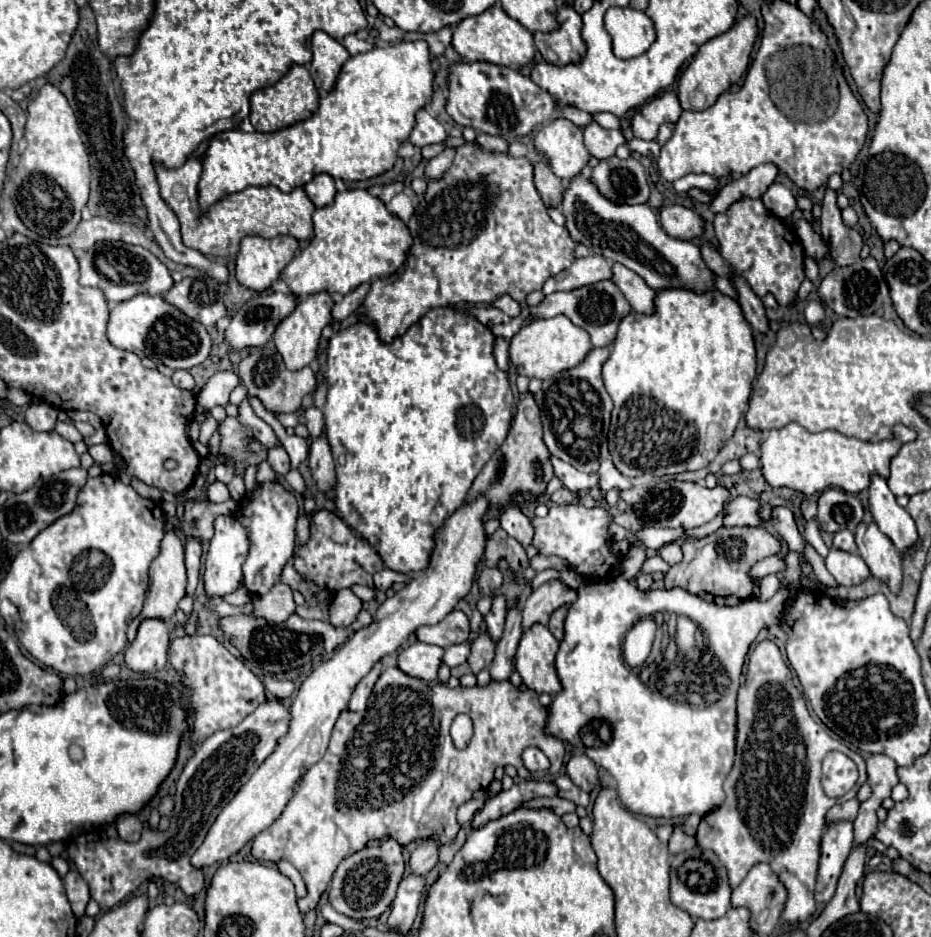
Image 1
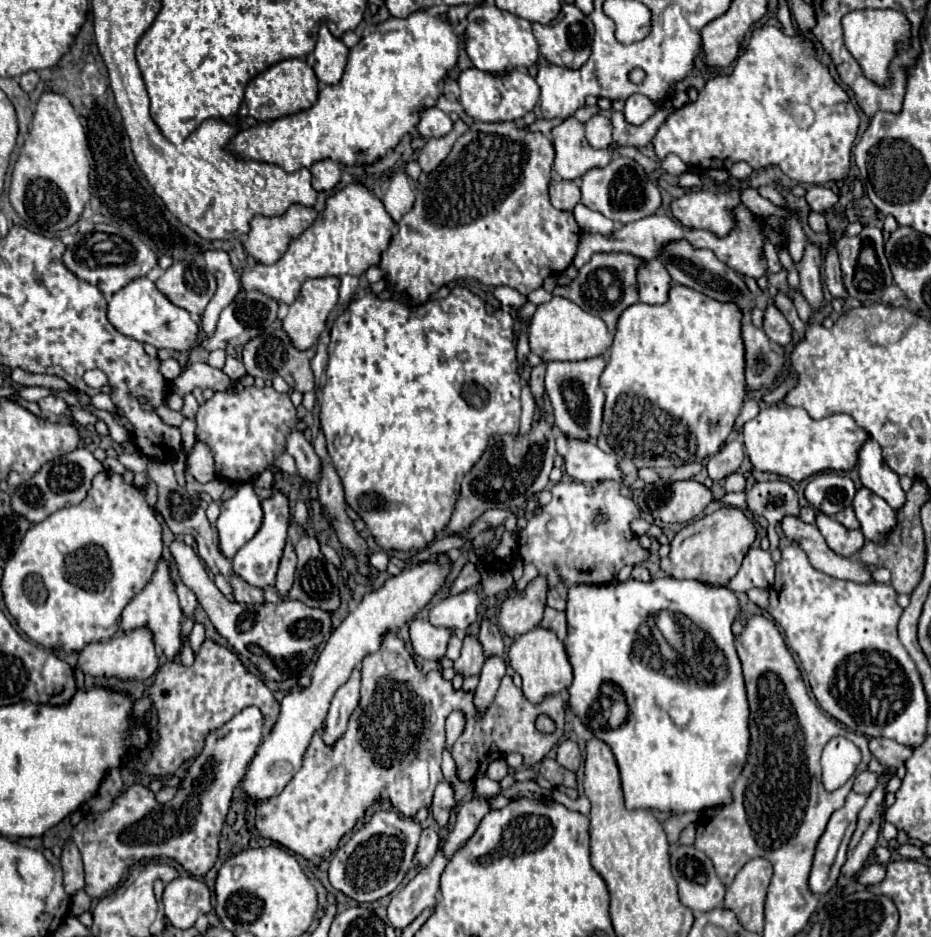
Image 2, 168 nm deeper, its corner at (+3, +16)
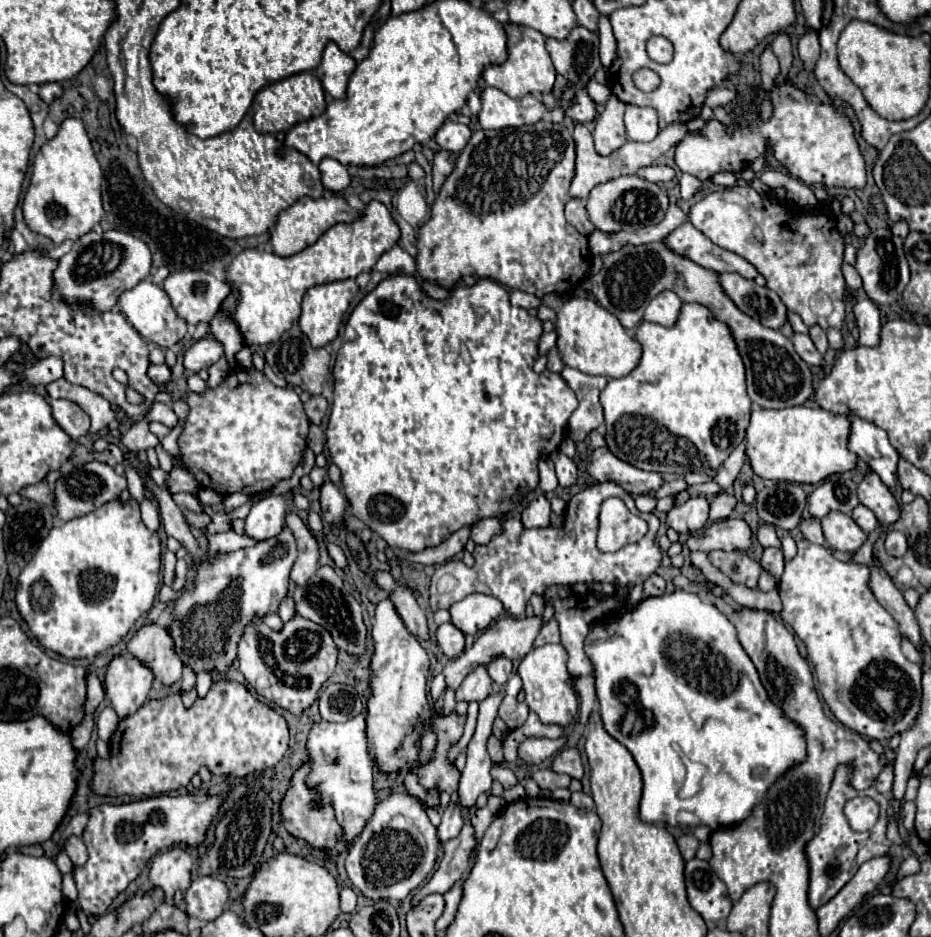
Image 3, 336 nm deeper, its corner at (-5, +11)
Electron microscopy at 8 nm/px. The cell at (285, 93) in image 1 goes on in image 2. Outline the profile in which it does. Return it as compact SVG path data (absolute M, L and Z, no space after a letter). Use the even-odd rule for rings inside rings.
M292 58L292 60L282 60L270 66L266 72L258 74L246 88L244 104L254 120L270 122L282 116L308 110L316 102L316 96L318 96L318 78L314 70L308 66L308 62L300 58Z

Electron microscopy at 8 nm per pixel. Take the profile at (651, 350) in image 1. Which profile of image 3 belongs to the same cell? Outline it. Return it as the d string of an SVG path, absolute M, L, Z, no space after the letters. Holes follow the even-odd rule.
M684 303L672 327L642 321L634 339L642 345L638 367L620 379L610 379L600 393L606 417L608 449L622 461L656 473L706 473L716 471L732 449L744 439L750 423L750 399L746 395L744 363L734 335L726 323L716 319L706 305Z

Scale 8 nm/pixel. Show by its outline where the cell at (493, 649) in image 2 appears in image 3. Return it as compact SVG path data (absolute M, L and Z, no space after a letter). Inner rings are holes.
M498 655L498 657L494 657L494 659L488 663L488 673L490 673L490 677L492 677L492 681L494 681L496 685L504 685L504 683L508 681L512 669L514 669L512 661L506 659L504 655Z

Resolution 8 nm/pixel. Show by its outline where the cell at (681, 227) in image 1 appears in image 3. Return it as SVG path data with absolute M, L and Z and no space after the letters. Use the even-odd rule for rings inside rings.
M736 185L694 203L688 219L712 243L750 261L766 277L766 287L776 291L782 303L798 313L806 325L842 329L846 283L840 265L844 237L836 229L836 217L830 211L794 215L782 203L762 199L750 185Z

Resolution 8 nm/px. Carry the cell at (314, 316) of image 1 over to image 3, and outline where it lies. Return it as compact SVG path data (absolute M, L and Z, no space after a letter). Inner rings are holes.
M354 279L316 285L306 291L298 325L314 349L324 347L336 339L342 317L348 311L356 291L358 285Z

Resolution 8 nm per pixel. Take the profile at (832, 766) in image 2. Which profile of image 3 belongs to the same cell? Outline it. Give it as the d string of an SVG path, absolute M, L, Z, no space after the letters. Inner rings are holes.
M838 765L836 773L834 773L834 781L832 781L832 787L828 791L828 797L826 797L826 809L824 809L824 815L822 815L822 825L820 825L820 833L808 843L806 847L806 855L808 855L808 865L810 865L810 889L808 889L808 899L810 899L810 905L812 909L818 909L820 905L828 903L852 877L852 865L854 865L854 859L856 859L856 853L860 849L860 845L868 839L870 833L856 833L850 825L848 825L848 819L844 817L842 813L842 807L848 799L852 797L858 797L858 795L866 795L866 797L872 797L878 805L880 805L880 823L886 825L886 809L890 805L890 799L886 795L880 795L876 791L864 791L864 793L858 793L852 785L850 785L850 779L852 779L852 773L854 769L850 765Z

